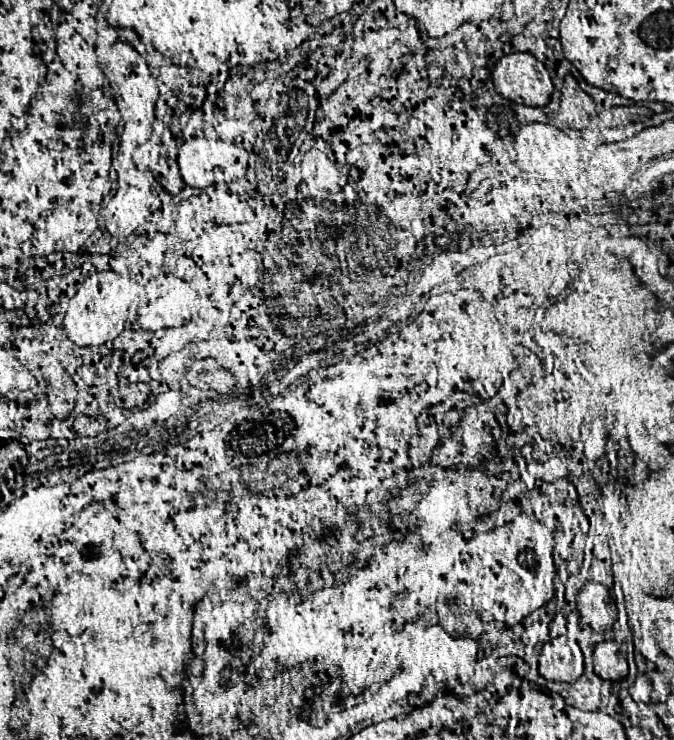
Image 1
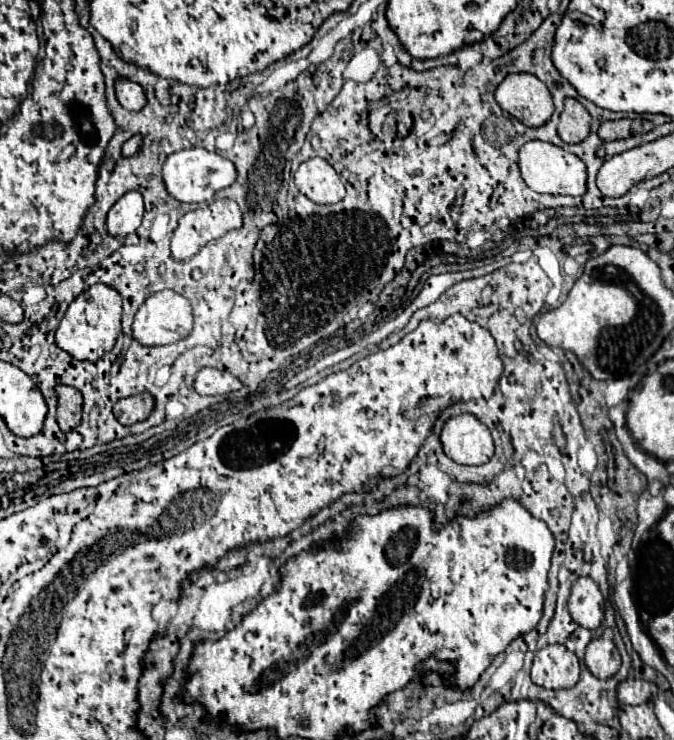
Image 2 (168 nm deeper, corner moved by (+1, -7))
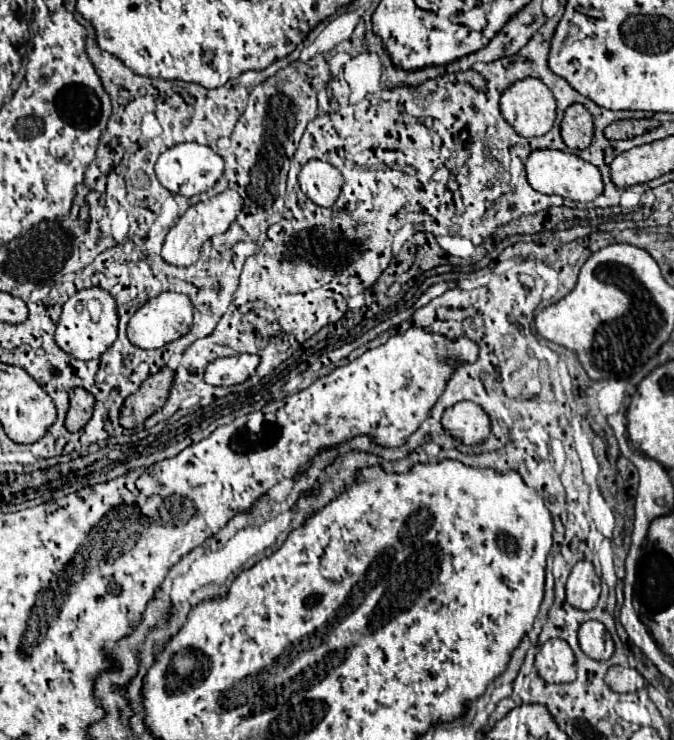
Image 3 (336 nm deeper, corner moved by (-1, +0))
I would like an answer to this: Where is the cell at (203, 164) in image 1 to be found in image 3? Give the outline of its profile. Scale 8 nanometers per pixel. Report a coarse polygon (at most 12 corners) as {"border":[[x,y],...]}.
{"border":[[178,144],[160,154],[156,176],[192,198],[224,176],[210,146]]}

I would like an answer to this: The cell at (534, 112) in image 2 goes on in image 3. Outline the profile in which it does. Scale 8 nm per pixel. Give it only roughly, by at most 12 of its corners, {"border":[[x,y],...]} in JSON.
{"border":[[538,78],[500,96],[500,112],[520,136],[546,134],[556,100]]}

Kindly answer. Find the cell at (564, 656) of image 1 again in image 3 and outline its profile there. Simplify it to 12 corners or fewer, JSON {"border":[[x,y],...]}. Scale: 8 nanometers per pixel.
{"border":[[562,638],[536,654],[546,682],[574,682],[576,658]]}

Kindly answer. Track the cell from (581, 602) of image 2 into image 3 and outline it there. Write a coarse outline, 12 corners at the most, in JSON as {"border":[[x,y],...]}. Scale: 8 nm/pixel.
{"border":[[578,562],[566,582],[566,602],[592,610],[600,578],[592,562]]}

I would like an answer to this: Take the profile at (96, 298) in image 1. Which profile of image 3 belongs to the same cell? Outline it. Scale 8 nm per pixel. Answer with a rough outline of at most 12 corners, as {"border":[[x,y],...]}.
{"border":[[100,286],[68,298],[54,340],[76,360],[118,336],[116,300]]}

